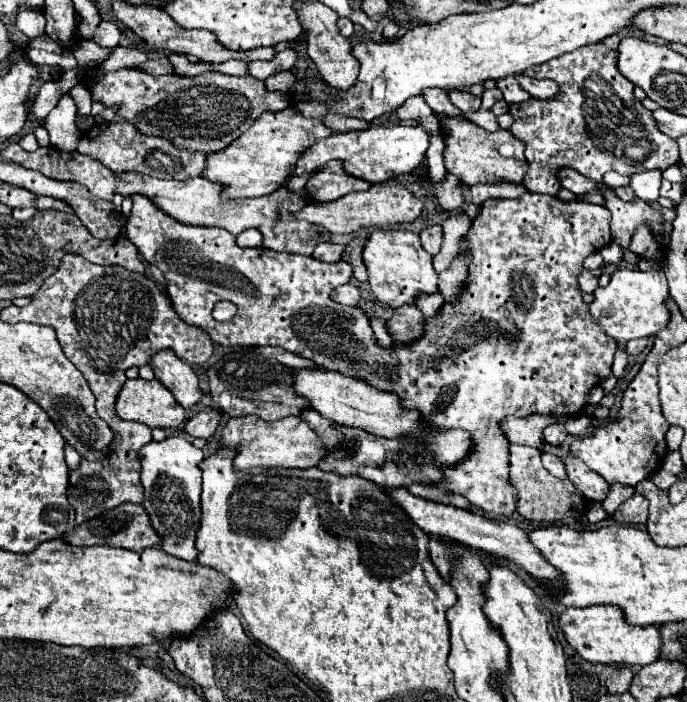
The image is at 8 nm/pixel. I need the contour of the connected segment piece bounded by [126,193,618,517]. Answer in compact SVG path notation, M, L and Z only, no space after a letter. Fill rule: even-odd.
M526 193L518 199L488 199L480 205L480 211L476 215L476 219L472 221L472 227L466 235L466 241L468 241L468 249L470 249L470 263L468 263L468 275L466 275L466 281L464 281L464 289L462 293L454 299L454 301L448 301L440 307L438 315L436 317L426 317L424 321L424 331L418 339L414 339L412 343L394 343L392 347L382 347L370 327L370 321L368 321L368 315L364 309L360 307L350 307L350 305L340 305L336 303L330 293L342 285L342 283L348 283L352 279L352 267L346 263L346 261L338 261L338 263L320 263L316 261L314 257L304 257L304 255L294 255L294 253L276 253L272 249L266 249L266 247L238 247L236 243L236 237L224 229L218 229L218 227L188 227L188 225L180 225L178 221L172 221L172 217L168 217L166 213L160 213L160 209L156 209L152 205L152 201L148 201L148 197L132 197L134 201L134 207L132 207L132 213L128 217L128 223L126 223L126 229L128 229L128 239L138 247L138 251L142 253L142 257L150 263L150 265L156 265L158 269L162 269L164 277L166 277L166 291L168 291L168 297L174 305L174 311L178 313L178 317L186 323L186 325L194 325L194 327L200 327L202 331L206 331L210 335L212 341L220 343L220 345L226 345L226 347L254 347L254 345L272 345L272 347L282 347L302 359L308 359L312 363L316 363L318 367L324 367L328 371L340 371L348 377L354 377L358 381L364 381L376 389L382 389L382 391L390 391L390 393L396 393L400 397L400 403L404 409L414 409L420 413L420 417L426 421L428 427L434 427L434 429L440 429L440 431L448 431L448 429L464 429L470 433L470 439L472 439L472 447L468 451L468 455L458 461L456 465L442 465L434 459L434 455L428 451L428 447L424 447L424 443L420 441L402 441L406 453L418 461L420 465L434 465L438 471L442 471L444 479L434 483L432 487L440 487L440 489L446 489L450 493L458 493L458 495L464 495L472 505L480 507L486 515L490 517L510 517L516 513L516 489L512 487L510 479L508 479L508 463L510 463L510 441L506 437L506 433L500 429L500 421L504 417L530 417L530 415L552 415L552 417L578 417L586 407L586 397L588 393L600 385L612 371L612 359L614 359L614 353L618 349L616 341L608 341L608 337L604 337L604 333L600 333L600 329L596 329L590 313L588 313L588 305L582 301L580 297L580 287L578 287L578 275L582 273L582 263L588 255L600 251L606 243L612 241L612 235L610 235L610 211L602 205L592 205L592 203L584 203L584 201L578 201L578 199L572 199L572 201L562 201L558 197L552 197L552 195L538 195L538 193ZM222 299L228 299L232 303L236 303L238 311L236 315L226 321L226 323L218 323L214 321L210 309L214 303L222 301Z

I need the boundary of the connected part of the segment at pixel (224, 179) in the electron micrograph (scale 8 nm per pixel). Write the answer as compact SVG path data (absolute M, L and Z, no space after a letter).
M284 109L280 113L262 113L262 117L256 119L256 125L252 125L248 133L242 133L226 149L206 155L206 169L202 171L202 177L222 185L222 201L274 193L294 171L298 155L316 141L328 137L330 133L332 131L326 125L300 117L296 109Z

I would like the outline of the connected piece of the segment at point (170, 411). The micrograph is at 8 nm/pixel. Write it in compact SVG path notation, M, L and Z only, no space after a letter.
M128 379L120 391L120 397L116 401L116 411L122 419L128 419L128 421L140 421L140 423L146 423L148 427L178 427L182 421L184 421L184 409L176 403L174 395L158 381L158 379L152 379L152 381L146 381L146 379Z

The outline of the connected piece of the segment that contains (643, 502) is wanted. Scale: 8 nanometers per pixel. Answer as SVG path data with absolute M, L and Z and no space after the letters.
M634 495L622 503L622 507L614 513L614 521L622 525L644 525L648 517L648 499L642 495Z

